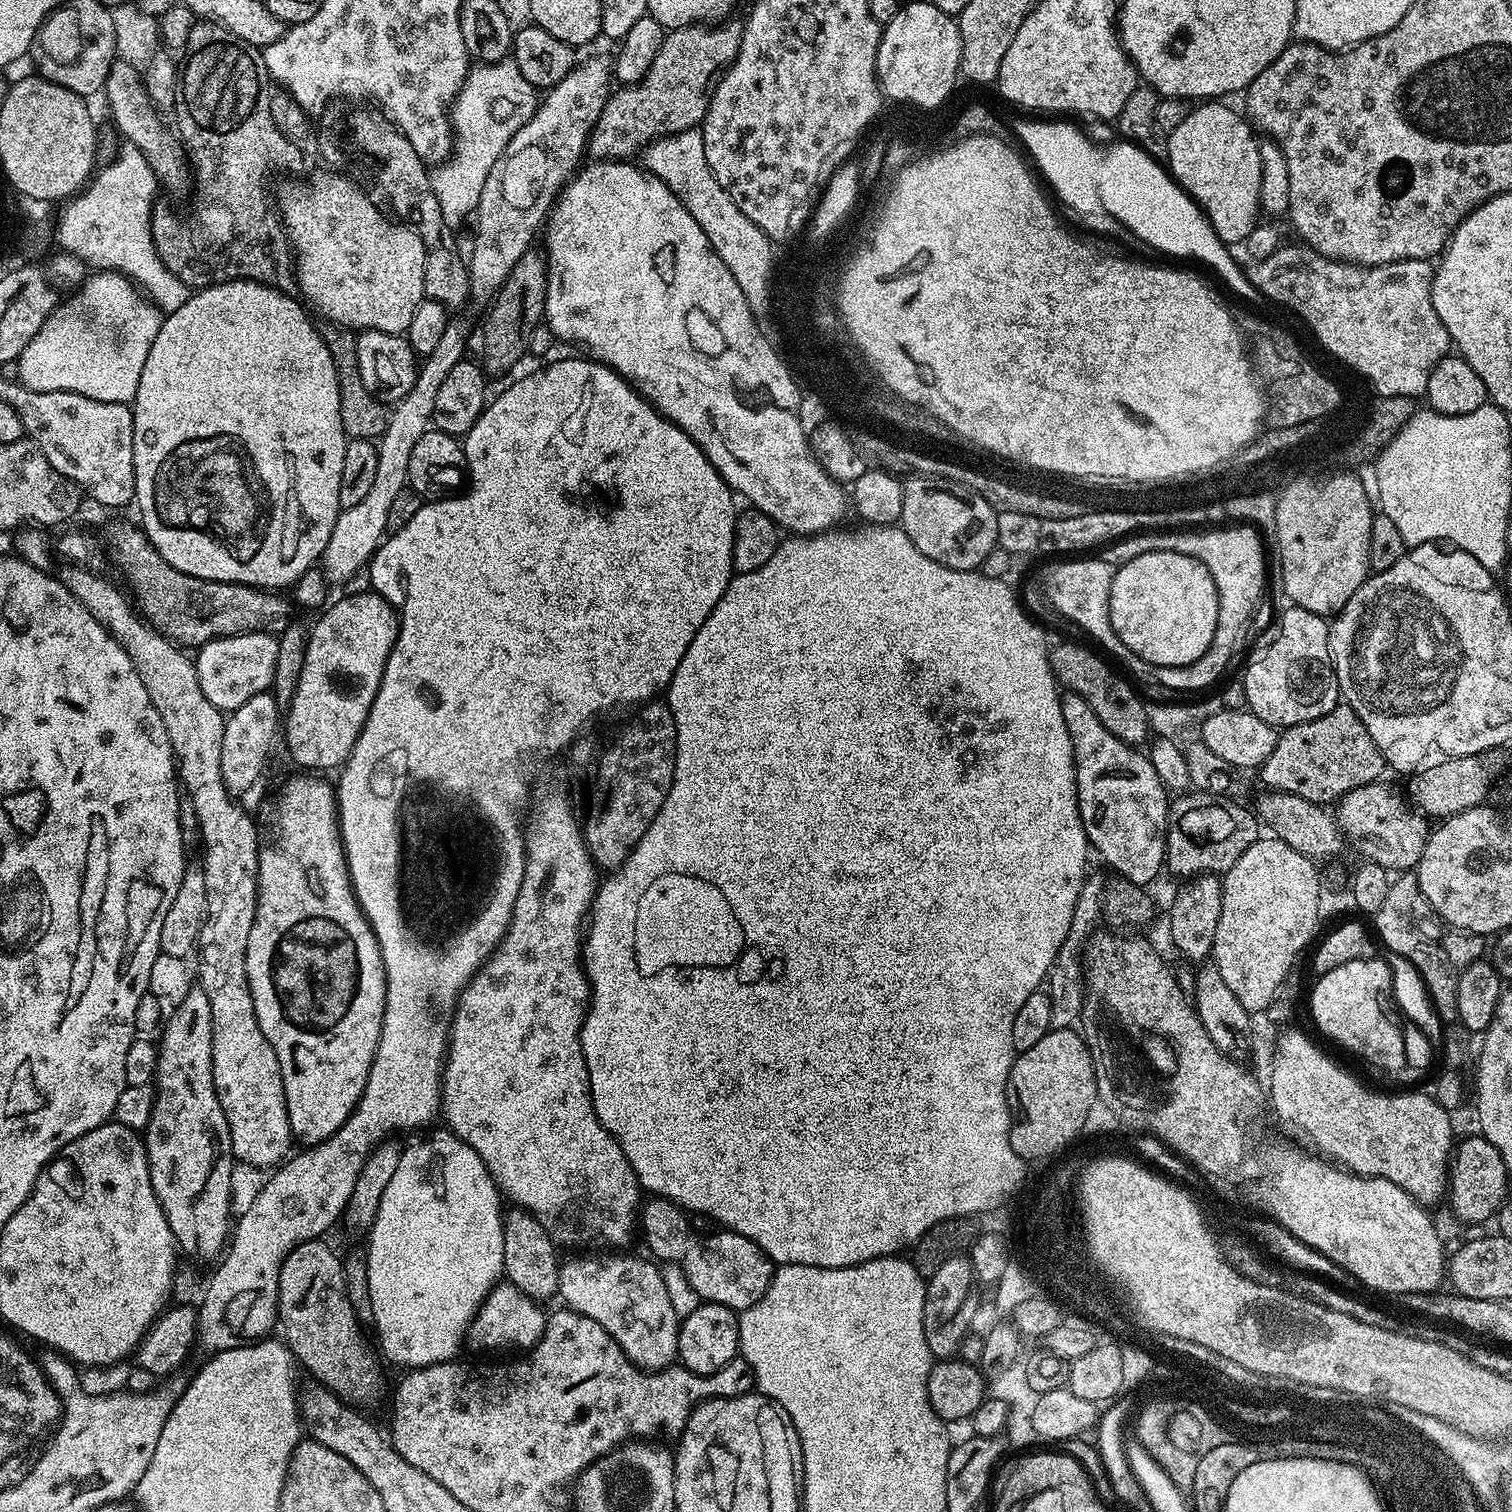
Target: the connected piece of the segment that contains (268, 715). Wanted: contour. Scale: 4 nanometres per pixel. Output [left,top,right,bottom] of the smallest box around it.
[222,691,282,794]

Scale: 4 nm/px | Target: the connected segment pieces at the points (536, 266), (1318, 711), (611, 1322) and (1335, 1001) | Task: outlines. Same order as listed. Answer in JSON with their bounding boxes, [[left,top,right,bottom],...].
[[482,250,548,377],[1242,606,1341,730],[559,1254,681,1370],[1312,958,1434,1072]]

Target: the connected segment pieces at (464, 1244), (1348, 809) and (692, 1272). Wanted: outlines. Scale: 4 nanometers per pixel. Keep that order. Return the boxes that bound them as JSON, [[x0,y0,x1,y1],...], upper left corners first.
[[366,1130,504,1369],[1334,782,1430,870],[678,1230,774,1310]]

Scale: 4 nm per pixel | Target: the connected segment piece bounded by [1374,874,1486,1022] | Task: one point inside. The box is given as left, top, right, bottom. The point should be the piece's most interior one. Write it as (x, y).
(1407, 925)

